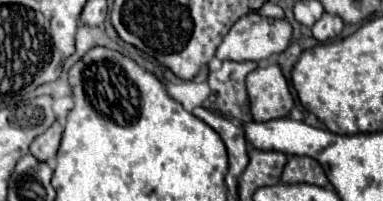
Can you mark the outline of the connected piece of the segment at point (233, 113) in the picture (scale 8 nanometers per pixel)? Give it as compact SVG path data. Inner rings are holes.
M222 62L222 68L210 72L208 86L212 90L204 108L210 108L226 118L238 120L240 124L252 122L252 112L248 104L248 94L244 80L248 72L256 70L256 62Z

